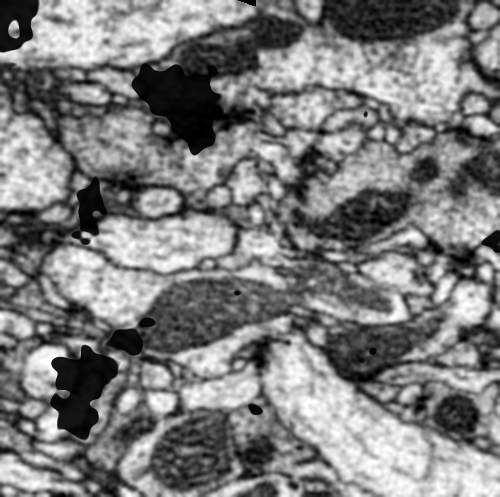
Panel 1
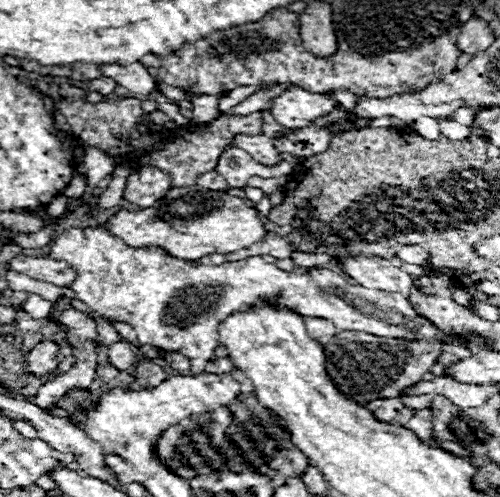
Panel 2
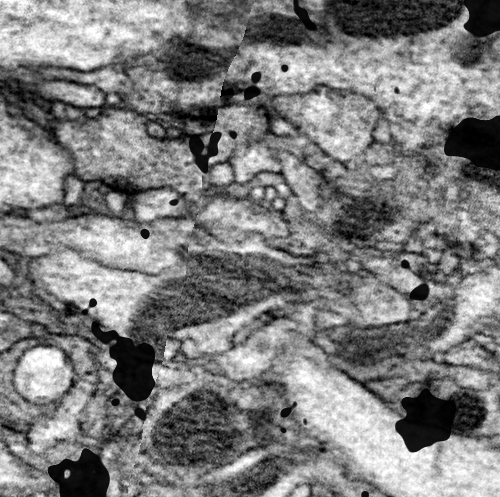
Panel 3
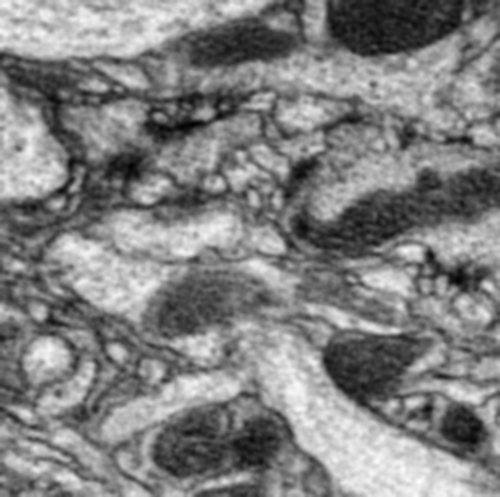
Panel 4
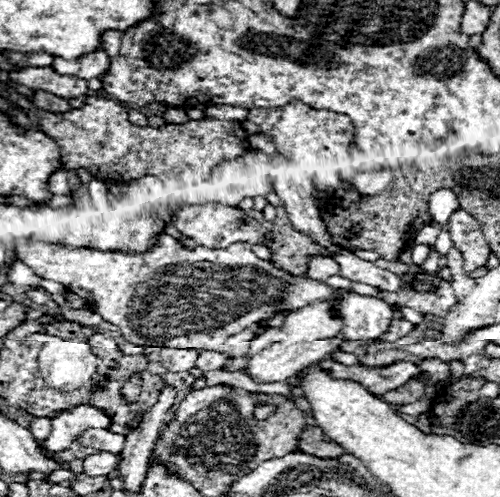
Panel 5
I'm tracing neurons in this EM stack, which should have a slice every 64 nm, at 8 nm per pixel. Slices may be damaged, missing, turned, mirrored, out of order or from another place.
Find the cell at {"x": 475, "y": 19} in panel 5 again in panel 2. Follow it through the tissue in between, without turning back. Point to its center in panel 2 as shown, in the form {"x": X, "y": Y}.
{"x": 476, "y": 37}

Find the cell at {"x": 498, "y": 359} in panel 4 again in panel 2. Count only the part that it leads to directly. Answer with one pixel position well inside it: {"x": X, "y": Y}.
{"x": 488, "y": 367}

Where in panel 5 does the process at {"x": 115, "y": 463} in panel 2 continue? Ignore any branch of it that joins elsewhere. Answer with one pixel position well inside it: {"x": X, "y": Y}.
{"x": 212, "y": 440}

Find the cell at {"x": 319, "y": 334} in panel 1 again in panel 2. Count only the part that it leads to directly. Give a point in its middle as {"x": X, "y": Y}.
{"x": 322, "y": 331}

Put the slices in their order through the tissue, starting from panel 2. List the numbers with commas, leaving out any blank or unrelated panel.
2, 4, 1, 3, 5

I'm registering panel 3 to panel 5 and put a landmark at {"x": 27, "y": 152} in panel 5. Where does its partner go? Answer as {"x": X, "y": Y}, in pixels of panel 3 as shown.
{"x": 44, "y": 163}

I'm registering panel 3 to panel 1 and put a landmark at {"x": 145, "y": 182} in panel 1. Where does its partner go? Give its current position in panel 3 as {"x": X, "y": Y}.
{"x": 139, "y": 183}

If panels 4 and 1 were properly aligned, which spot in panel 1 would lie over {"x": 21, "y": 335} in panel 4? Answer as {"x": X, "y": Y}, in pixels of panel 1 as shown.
{"x": 23, "y": 346}

